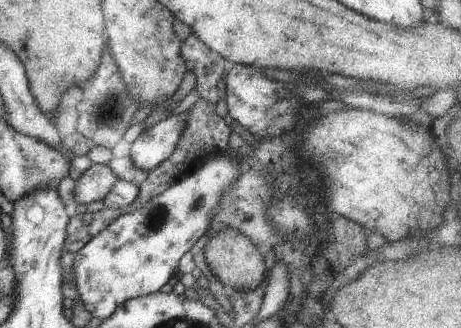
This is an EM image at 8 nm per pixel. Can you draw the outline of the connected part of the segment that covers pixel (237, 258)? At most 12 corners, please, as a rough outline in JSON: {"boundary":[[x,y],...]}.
{"boundary":[[227,227],[204,247],[224,286],[252,291],[269,277],[263,253]]}

